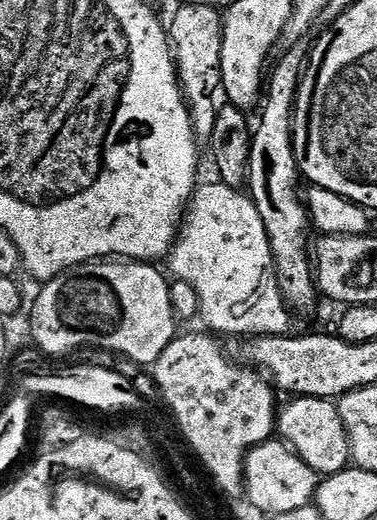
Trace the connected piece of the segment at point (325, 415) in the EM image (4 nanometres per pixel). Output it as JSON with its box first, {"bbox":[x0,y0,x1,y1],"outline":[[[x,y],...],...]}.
{"bbox":[276,396,351,476],"outline":[[[300,396],[294,397],[290,402],[293,402],[290,406],[282,405],[277,415],[276,433],[285,445],[319,476],[337,474],[346,469],[351,462],[349,433],[345,431],[338,403],[323,398]]]}

